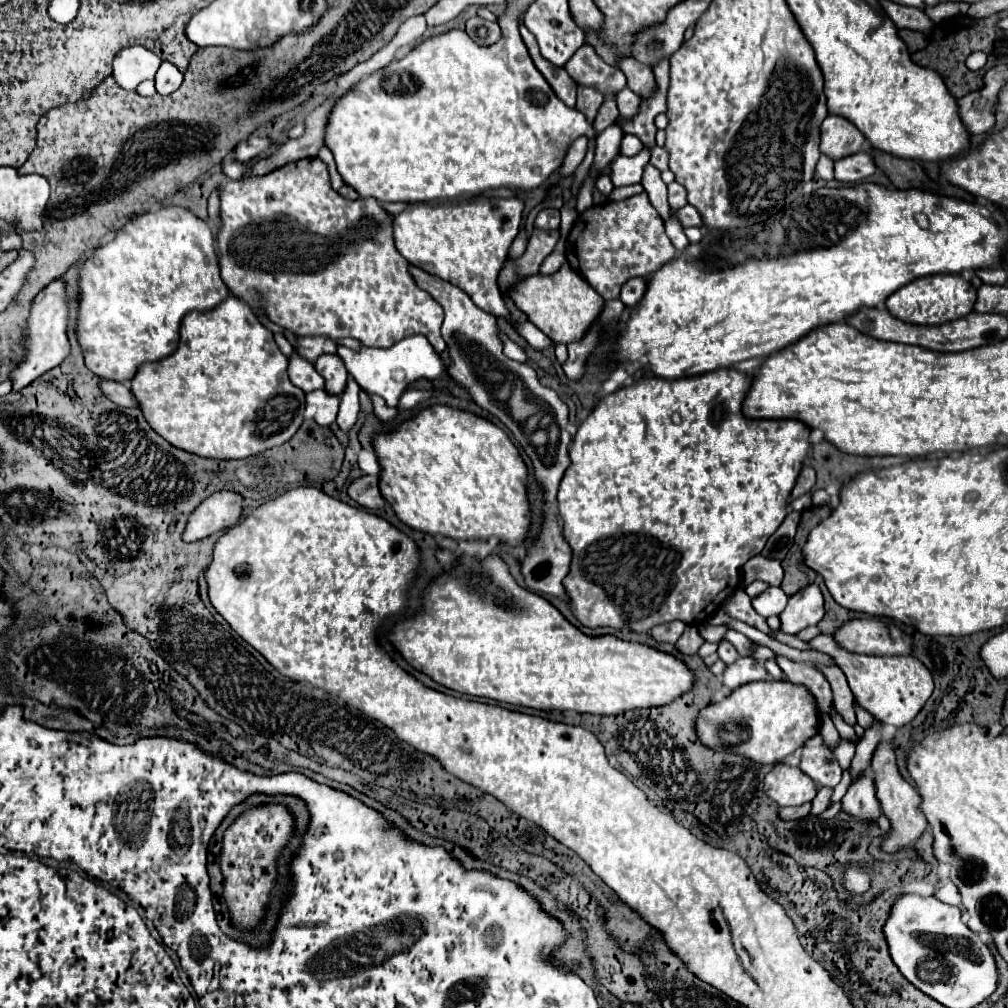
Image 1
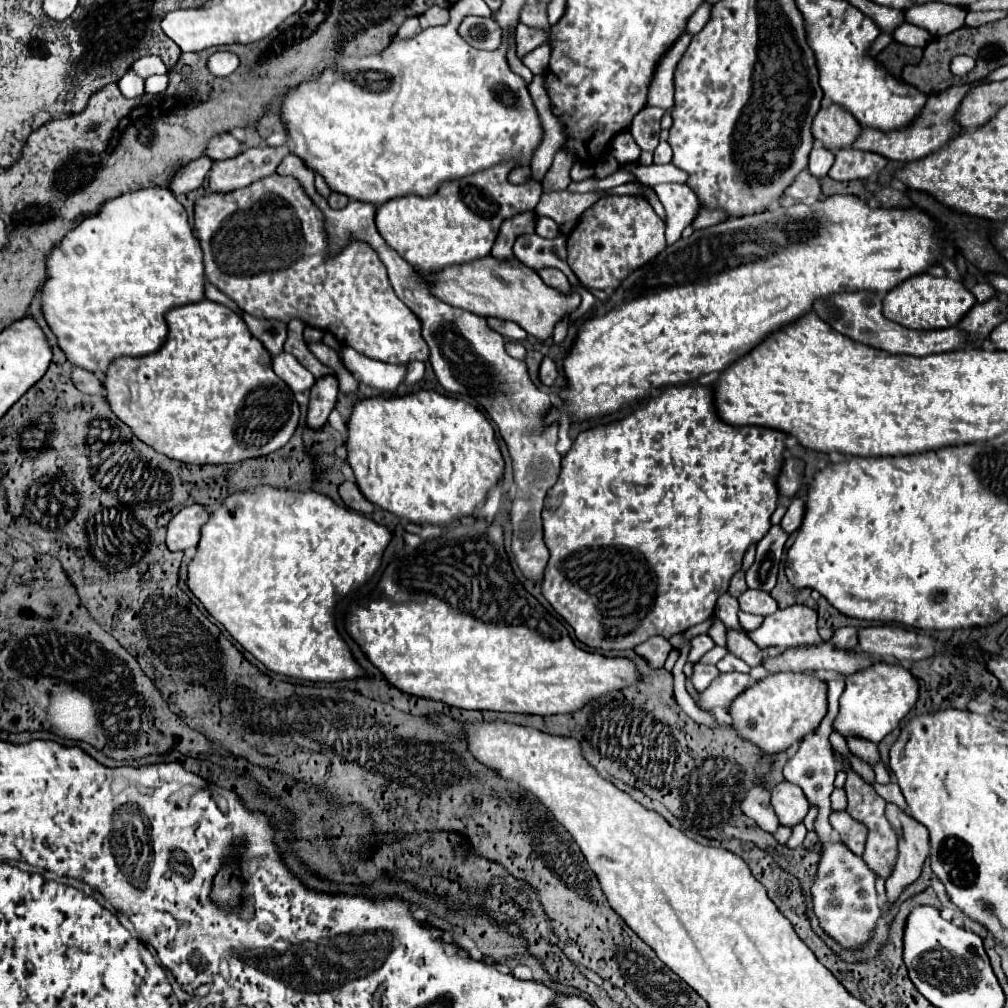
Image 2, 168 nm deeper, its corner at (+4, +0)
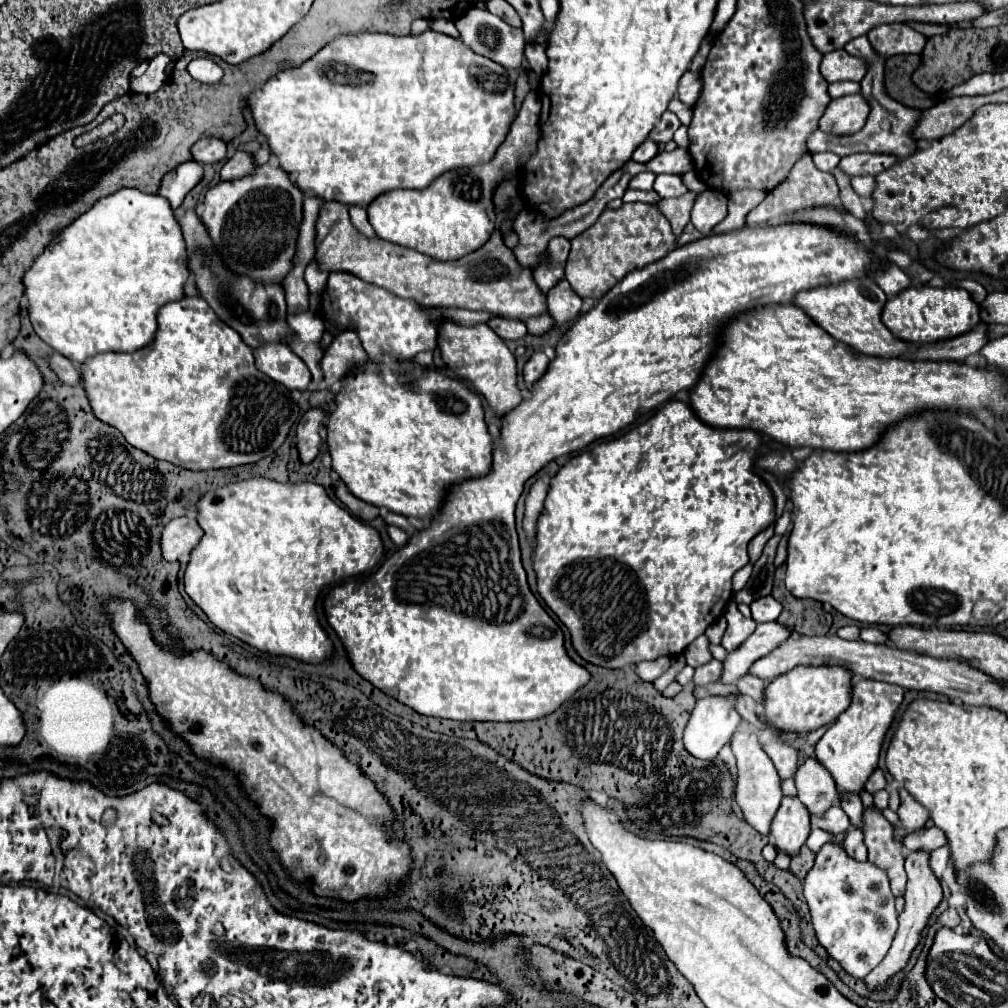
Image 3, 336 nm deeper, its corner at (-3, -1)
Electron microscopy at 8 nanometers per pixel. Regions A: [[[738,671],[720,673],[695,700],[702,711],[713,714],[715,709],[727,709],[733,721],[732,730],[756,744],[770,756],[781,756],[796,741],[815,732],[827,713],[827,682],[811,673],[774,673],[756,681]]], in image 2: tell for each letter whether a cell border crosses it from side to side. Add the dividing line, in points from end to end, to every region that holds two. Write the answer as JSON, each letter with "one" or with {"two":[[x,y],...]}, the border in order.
{"A":{"two":[[756,681],[749,688],[743,690],[727,709]]}}

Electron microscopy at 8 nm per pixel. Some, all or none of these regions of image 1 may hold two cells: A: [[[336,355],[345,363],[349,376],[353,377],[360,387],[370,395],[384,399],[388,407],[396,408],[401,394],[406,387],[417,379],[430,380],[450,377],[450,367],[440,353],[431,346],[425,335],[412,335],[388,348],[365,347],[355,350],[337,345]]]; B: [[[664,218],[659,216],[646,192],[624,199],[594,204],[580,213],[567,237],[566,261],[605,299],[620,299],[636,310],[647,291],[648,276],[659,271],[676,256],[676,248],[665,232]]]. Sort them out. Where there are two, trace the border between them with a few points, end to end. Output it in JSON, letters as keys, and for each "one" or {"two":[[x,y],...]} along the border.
{"A":"one","B":{"two":[[647,276],[634,276],[630,278],[620,288],[620,298]]}}

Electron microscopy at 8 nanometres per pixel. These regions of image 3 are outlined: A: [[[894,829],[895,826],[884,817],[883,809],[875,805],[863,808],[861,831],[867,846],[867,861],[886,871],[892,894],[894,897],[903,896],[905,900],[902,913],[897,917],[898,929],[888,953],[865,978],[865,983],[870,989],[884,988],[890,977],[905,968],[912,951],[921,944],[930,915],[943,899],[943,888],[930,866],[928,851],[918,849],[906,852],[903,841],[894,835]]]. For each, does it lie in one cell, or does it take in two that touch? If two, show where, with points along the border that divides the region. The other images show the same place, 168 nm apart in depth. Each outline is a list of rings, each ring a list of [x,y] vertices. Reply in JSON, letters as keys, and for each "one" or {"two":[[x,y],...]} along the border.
{"A":{"two":[[906,852],[904,858],[906,883],[903,895]]}}

